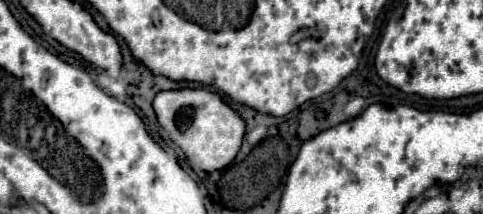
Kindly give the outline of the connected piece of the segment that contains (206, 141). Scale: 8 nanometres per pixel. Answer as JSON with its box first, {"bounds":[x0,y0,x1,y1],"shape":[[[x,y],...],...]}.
{"bounds":[153,88,245,171],"shape":[[[191,88],[159,92],[153,100],[153,110],[159,124],[165,128],[169,138],[185,152],[188,164],[195,171],[223,170],[232,164],[241,148],[245,122],[235,110],[221,102],[219,94]]]}

